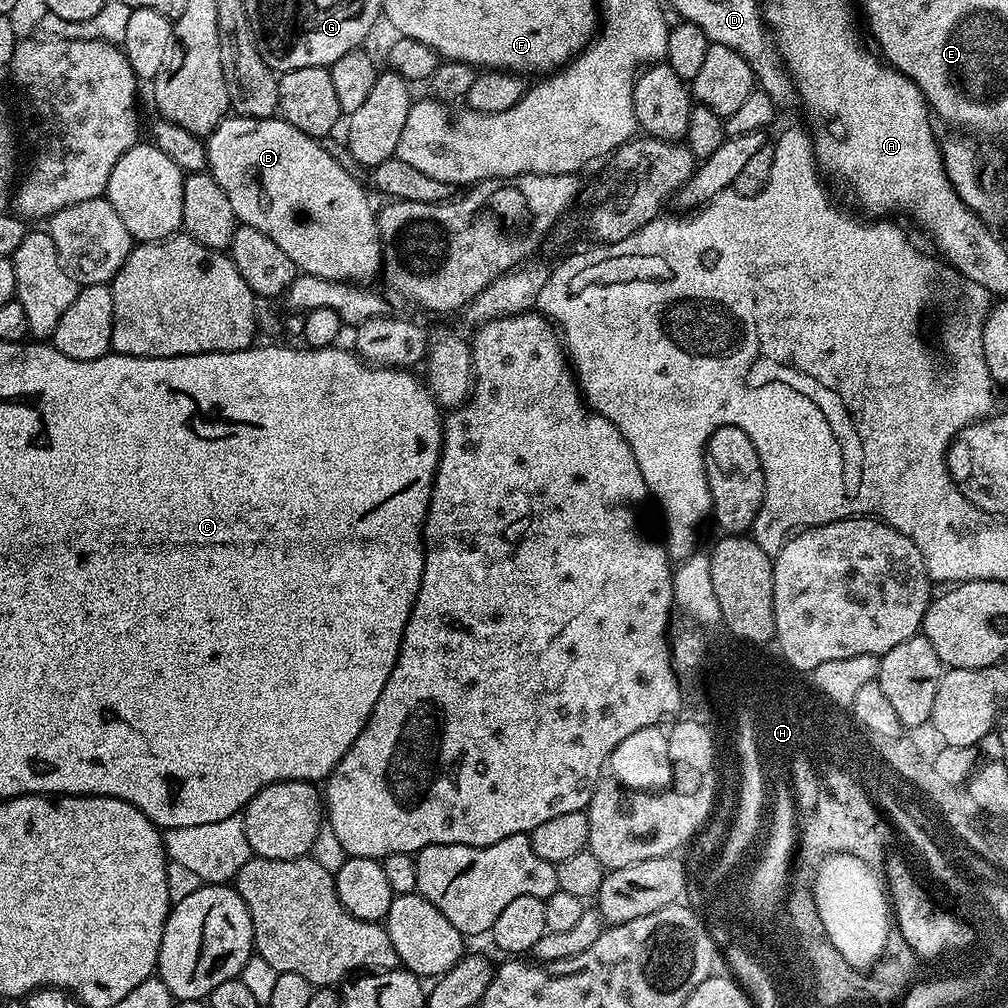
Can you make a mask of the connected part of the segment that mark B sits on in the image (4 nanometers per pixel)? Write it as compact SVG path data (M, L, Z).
M232 114L221 120L220 125L206 137L206 143L208 145L207 171L211 172L213 178L218 182L218 186L222 186L222 190L226 190L226 198L230 198L230 206L234 206L237 221L254 230L262 230L262 234L266 234L266 238L271 238L285 252L286 258L290 258L290 262L294 262L296 269L303 275L317 276L323 280L343 280L361 286L367 285L372 282L368 280L374 279L375 276L377 279L381 275L382 237L377 209L375 207L372 209L372 204L368 201L363 186L358 182L359 179L356 176L346 174L346 170L342 170L342 166L338 166L338 162L334 162L334 158L330 158L330 154L326 154L323 143L317 137L307 136L305 132L290 126L290 122L286 122L282 118L259 120L258 118Z

